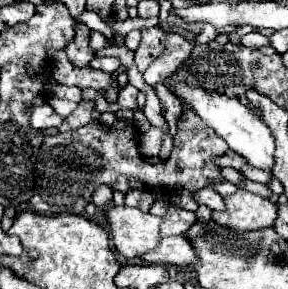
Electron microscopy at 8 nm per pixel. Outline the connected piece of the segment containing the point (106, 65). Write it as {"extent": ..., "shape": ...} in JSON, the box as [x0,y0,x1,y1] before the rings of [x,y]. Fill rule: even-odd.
{"extent":[91,58,121,74],"shape":[[[93,58],[91,66],[97,68],[97,70],[103,70],[103,72],[111,74],[111,72],[115,72],[121,66],[121,62],[119,62],[119,58]]]}

